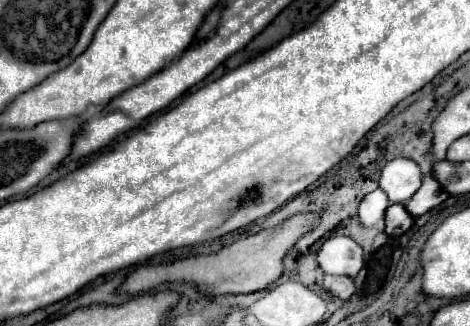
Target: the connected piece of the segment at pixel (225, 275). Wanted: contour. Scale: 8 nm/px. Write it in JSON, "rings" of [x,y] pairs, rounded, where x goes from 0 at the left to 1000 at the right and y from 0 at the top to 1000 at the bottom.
{"rings":[[[630,656],[613,669],[609,681],[591,687],[587,699],[557,706],[540,724],[528,724],[519,736],[506,736],[468,773],[455,773],[447,785],[413,785],[396,798],[379,798],[357,816],[298,816],[285,828],[264,871],[255,877],[255,902],[298,902],[323,883],[336,883],[353,865],[396,865],[421,883],[443,914],[477,908],[477,902],[532,902],[545,890],[566,883],[574,865],[591,859],[600,840],[600,791],[621,761],[621,748],[655,712],[672,681],[668,656]]]}

